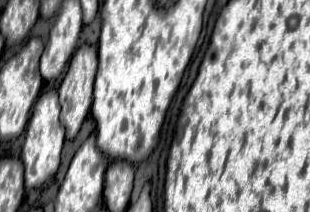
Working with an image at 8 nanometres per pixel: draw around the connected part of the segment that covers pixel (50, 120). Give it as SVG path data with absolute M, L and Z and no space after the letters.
M46 90L40 94L38 102L34 104L32 118L26 128L24 148L22 148L22 162L26 170L26 188L34 190L40 188L44 182L52 180L60 168L62 160L62 148L64 148L64 128L60 124L60 104L56 90Z

